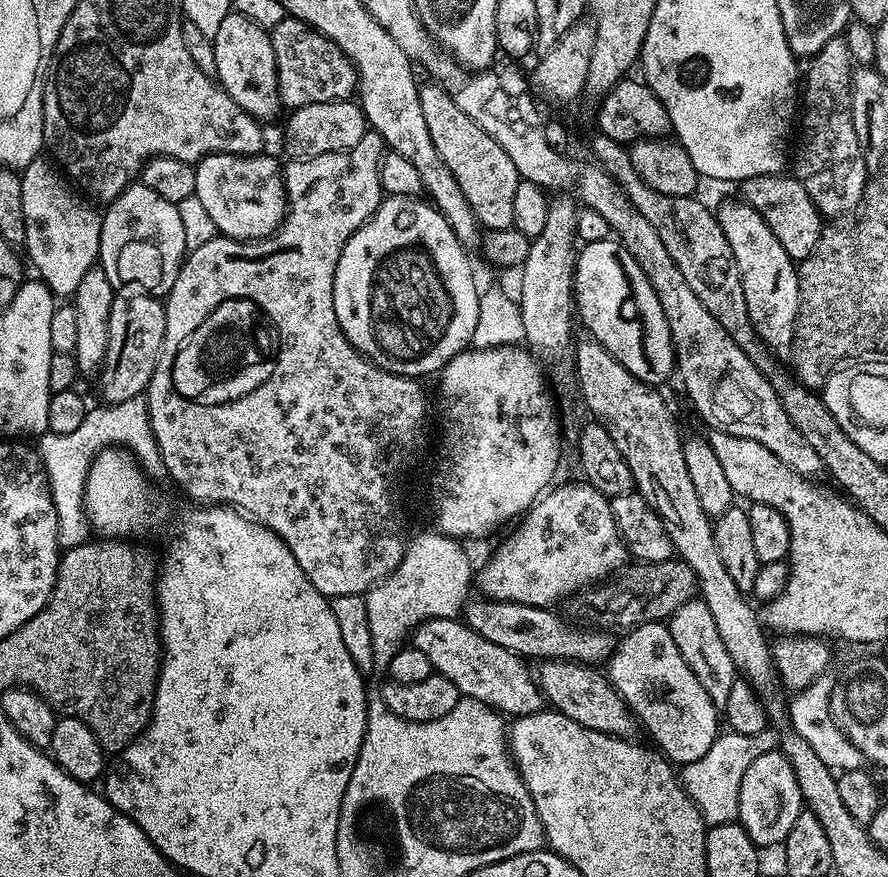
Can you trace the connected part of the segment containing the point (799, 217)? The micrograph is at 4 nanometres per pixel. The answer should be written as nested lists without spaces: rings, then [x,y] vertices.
[[[795,175],[755,176],[743,181],[739,188],[739,195],[750,207],[758,210],[758,214],[762,214],[766,226],[774,230],[774,238],[782,242],[782,250],[790,254],[793,262],[804,260],[812,253],[822,231],[822,217],[810,194],[806,194],[806,186],[802,186]]]

